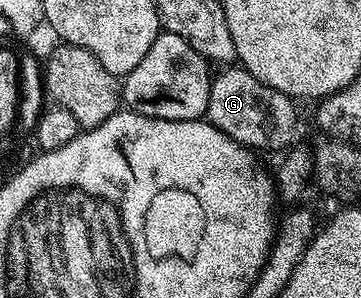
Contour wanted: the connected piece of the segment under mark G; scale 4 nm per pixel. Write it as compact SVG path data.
M227 66L214 77L209 90L209 106L205 117L221 134L233 138L244 148L263 152L279 152L290 149L295 136L296 101L283 92L265 86L253 74L241 66Z

